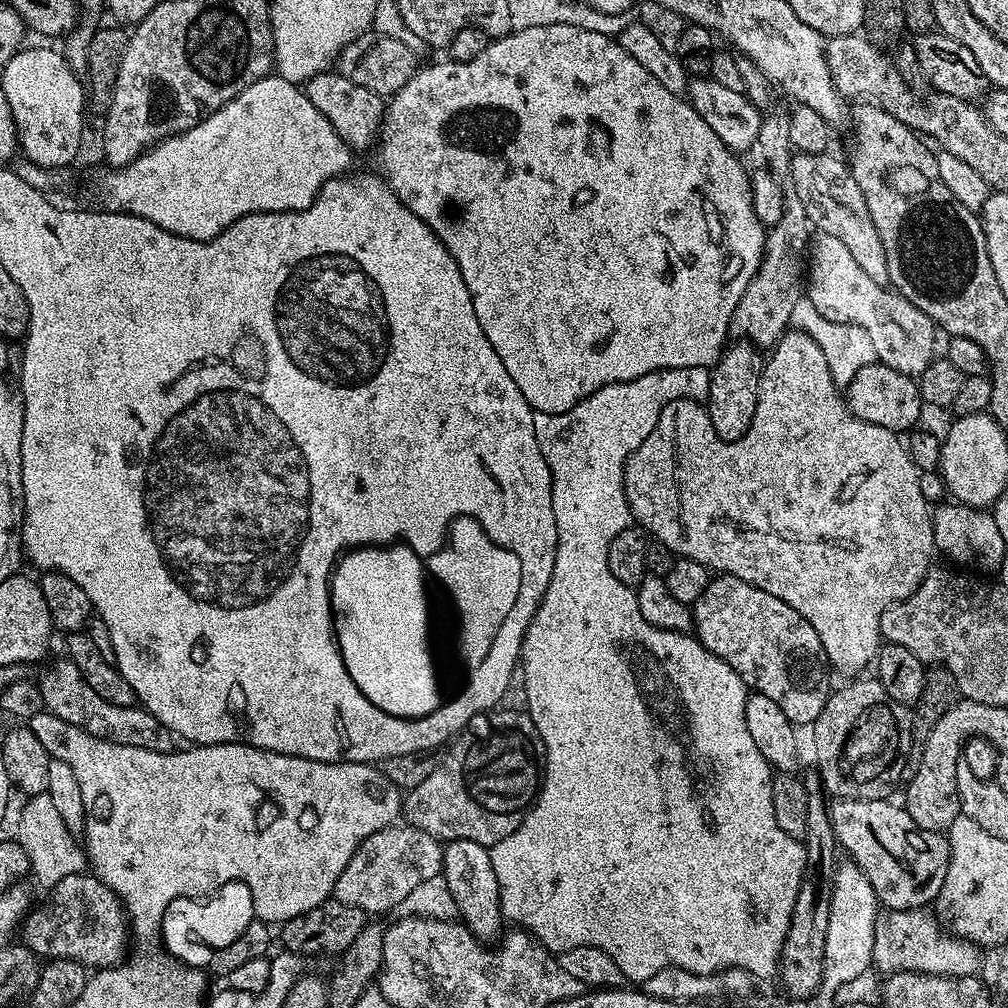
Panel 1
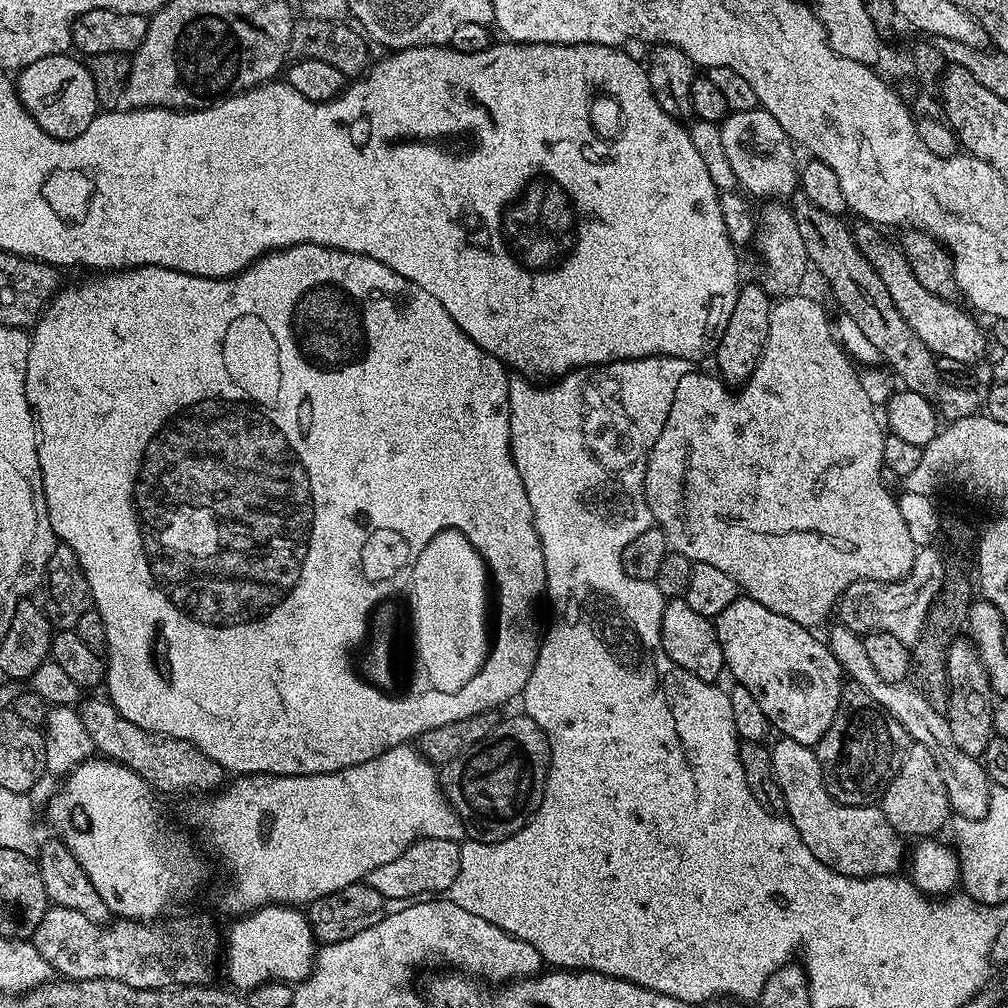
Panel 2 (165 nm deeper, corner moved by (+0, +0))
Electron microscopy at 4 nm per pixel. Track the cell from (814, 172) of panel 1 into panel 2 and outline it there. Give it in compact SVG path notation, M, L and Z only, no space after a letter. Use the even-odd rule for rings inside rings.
M867 222L860 224L861 228L855 229L855 242L860 248L861 254L878 270L878 278L890 290L890 298L894 298L894 306L898 306L898 314L906 318L906 326L926 342L926 346L932 351L933 356L942 358L954 358L957 362L966 362L969 366L975 365L975 360L984 356L984 347L989 346L990 340L980 329L980 324L975 320L977 317L971 311L963 312L956 304L951 304L943 295L935 296L921 277L910 266L910 262L904 259L903 251L896 248L883 236L877 225Z

